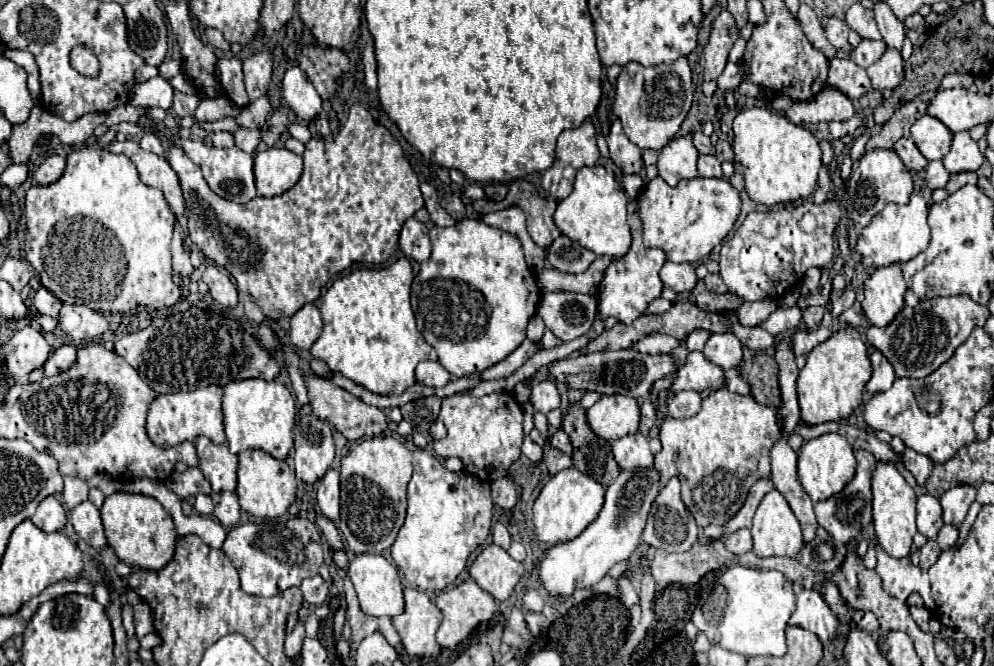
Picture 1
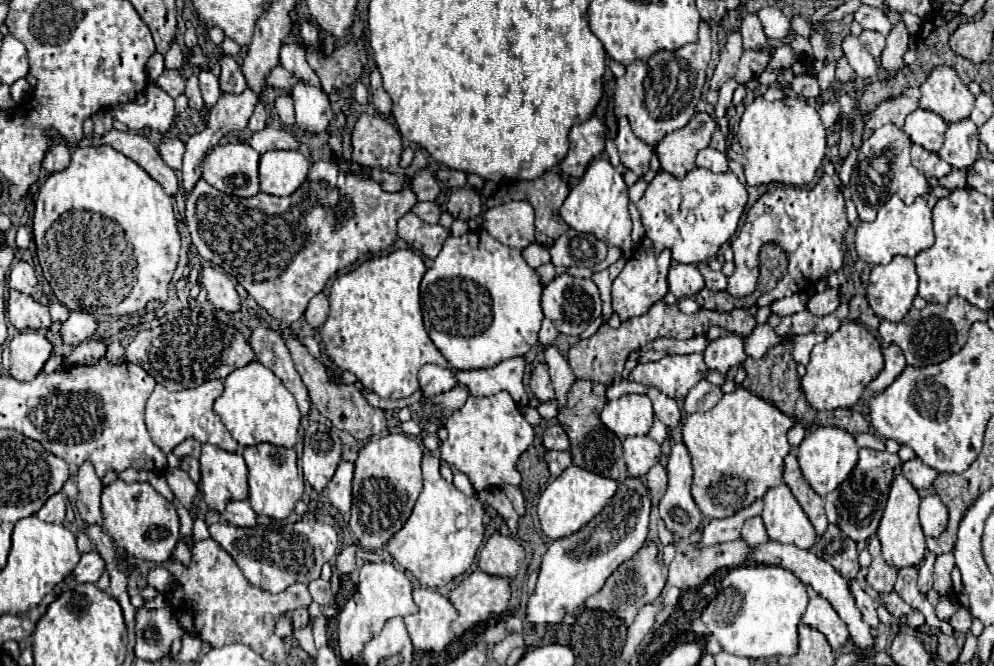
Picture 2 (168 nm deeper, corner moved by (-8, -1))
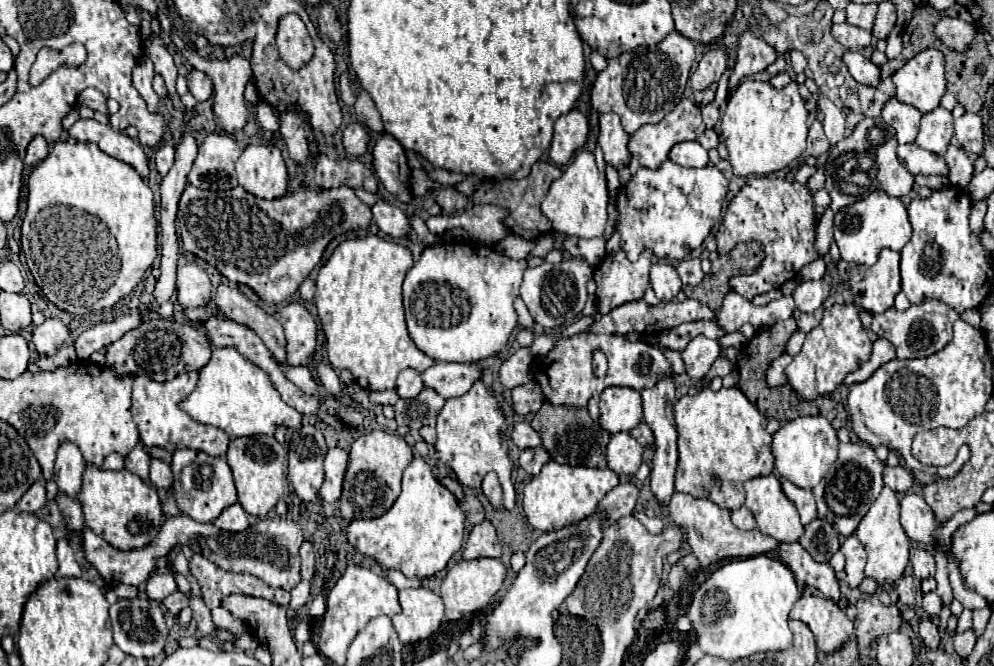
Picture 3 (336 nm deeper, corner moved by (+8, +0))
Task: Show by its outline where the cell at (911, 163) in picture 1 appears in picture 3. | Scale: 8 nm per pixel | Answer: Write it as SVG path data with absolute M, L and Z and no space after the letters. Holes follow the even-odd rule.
M902 144L898 146L898 158L902 162L902 166L910 172L910 174L940 174L940 176L948 176L948 166L946 160L938 154L932 154L916 144Z

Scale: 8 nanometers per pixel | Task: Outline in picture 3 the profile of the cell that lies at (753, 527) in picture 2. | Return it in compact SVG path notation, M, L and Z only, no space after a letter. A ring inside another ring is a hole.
M742 506L738 510L732 510L732 522L740 530L754 530L756 528L756 520L746 506Z

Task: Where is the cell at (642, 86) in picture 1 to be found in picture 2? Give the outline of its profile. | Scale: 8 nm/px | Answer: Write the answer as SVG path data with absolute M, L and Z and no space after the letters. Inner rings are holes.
M702 21L698 31L698 43L684 45L678 51L658 51L646 61L634 61L626 67L626 75L616 81L614 91L614 113L626 115L636 137L646 141L650 147L676 129L682 129L696 113L700 101L706 67L710 61L710 23Z

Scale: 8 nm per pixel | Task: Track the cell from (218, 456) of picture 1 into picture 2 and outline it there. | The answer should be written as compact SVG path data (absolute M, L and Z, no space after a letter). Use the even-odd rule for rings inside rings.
M206 443L200 455L200 471L202 483L200 491L204 493L206 503L222 513L226 501L230 499L246 499L248 483L246 483L246 463L240 453L224 451L216 445Z

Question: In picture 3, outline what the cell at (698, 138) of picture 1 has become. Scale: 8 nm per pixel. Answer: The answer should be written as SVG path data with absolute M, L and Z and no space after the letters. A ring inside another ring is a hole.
M706 130L706 132L698 138L698 142L700 142L706 150L710 150L710 148L718 148L718 144L720 144L718 134L716 134L714 130Z

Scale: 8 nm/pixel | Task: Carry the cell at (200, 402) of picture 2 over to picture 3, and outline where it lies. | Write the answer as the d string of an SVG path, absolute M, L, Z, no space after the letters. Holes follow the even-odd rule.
M188 372L188 374L178 374L172 382L152 382L148 376L138 374L132 384L132 416L134 422L140 430L140 438L144 446L160 446L168 452L182 450L182 448L194 448L202 450L208 456L226 456L228 448L228 434L220 428L206 426L200 422L194 422L184 410L180 410L180 402L196 388L198 382L198 372Z

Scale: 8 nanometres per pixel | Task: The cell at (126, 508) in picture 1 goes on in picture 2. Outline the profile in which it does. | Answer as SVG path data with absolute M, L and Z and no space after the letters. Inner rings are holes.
M116 479L102 491L102 515L106 533L128 557L166 563L180 539L180 521L174 505L148 483L126 483Z

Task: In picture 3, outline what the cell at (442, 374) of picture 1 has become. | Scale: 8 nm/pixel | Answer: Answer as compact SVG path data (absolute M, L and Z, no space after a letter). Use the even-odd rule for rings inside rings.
M406 368L398 374L398 380L396 380L396 392L400 398L416 398L420 394L420 390L424 388L422 384L422 378L416 370L412 368Z

